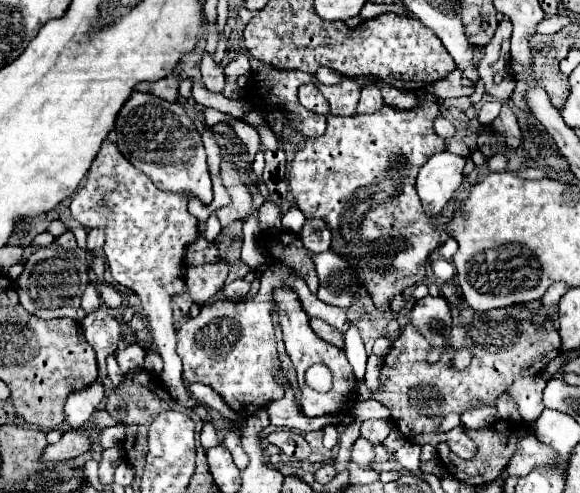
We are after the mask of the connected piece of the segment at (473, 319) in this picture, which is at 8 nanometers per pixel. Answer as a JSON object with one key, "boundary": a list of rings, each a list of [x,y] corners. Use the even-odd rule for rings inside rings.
{"boundary":[[[461,303],[461,309],[455,311],[449,339],[457,341],[457,345],[467,345],[473,351],[473,361],[465,371],[449,369],[449,361],[429,365],[425,361],[425,355],[429,351],[427,339],[411,323],[407,323],[401,335],[393,341],[393,353],[383,361],[383,391],[377,391],[375,399],[391,411],[393,425],[407,441],[417,445],[429,443],[433,447],[447,443],[455,455],[471,459],[475,453],[475,443],[467,437],[465,429],[451,429],[447,433],[441,433],[439,425],[449,413],[461,413],[473,407],[477,401],[495,401],[505,389],[513,385],[517,377],[537,375],[551,359],[559,355],[561,337],[553,321],[537,327],[531,323],[531,317],[533,311],[525,305],[509,305],[479,313]]]}

